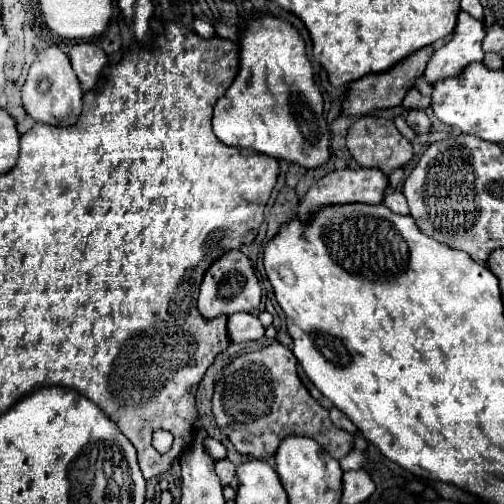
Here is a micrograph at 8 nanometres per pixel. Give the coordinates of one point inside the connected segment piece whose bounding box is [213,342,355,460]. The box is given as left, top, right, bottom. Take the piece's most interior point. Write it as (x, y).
(259, 401)

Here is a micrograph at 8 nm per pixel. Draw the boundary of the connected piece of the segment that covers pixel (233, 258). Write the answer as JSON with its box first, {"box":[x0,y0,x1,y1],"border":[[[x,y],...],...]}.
{"box":[199,252,261,318],"border":[[[227,252],[219,258],[207,272],[199,292],[199,312],[205,318],[215,318],[219,314],[233,314],[233,312],[253,312],[261,302],[261,286],[253,272],[249,258],[243,252]]]}

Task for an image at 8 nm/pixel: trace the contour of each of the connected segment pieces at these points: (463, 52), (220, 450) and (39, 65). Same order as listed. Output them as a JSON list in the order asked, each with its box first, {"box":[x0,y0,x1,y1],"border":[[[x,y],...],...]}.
[{"box":[425,12,485,86],"border":[[[459,12],[457,18],[459,32],[453,34],[449,44],[441,46],[425,68],[425,80],[429,86],[433,86],[437,80],[459,76],[471,62],[483,60],[483,38],[485,38],[485,26],[483,22],[475,20],[467,12]]]},{"box":[205,436,227,462],"border":[[[207,436],[207,440],[205,440],[205,450],[209,452],[209,456],[217,462],[217,460],[227,460],[227,448],[219,442],[219,440],[215,440],[215,438],[211,438],[211,436]]]},{"box":[21,46,83,126],"border":[[[49,46],[43,52],[39,52],[39,56],[35,58],[35,62],[29,68],[29,76],[27,76],[27,82],[21,90],[21,94],[23,94],[23,106],[35,122],[67,126],[79,118],[83,90],[69,64],[67,54],[57,46]]]}]

